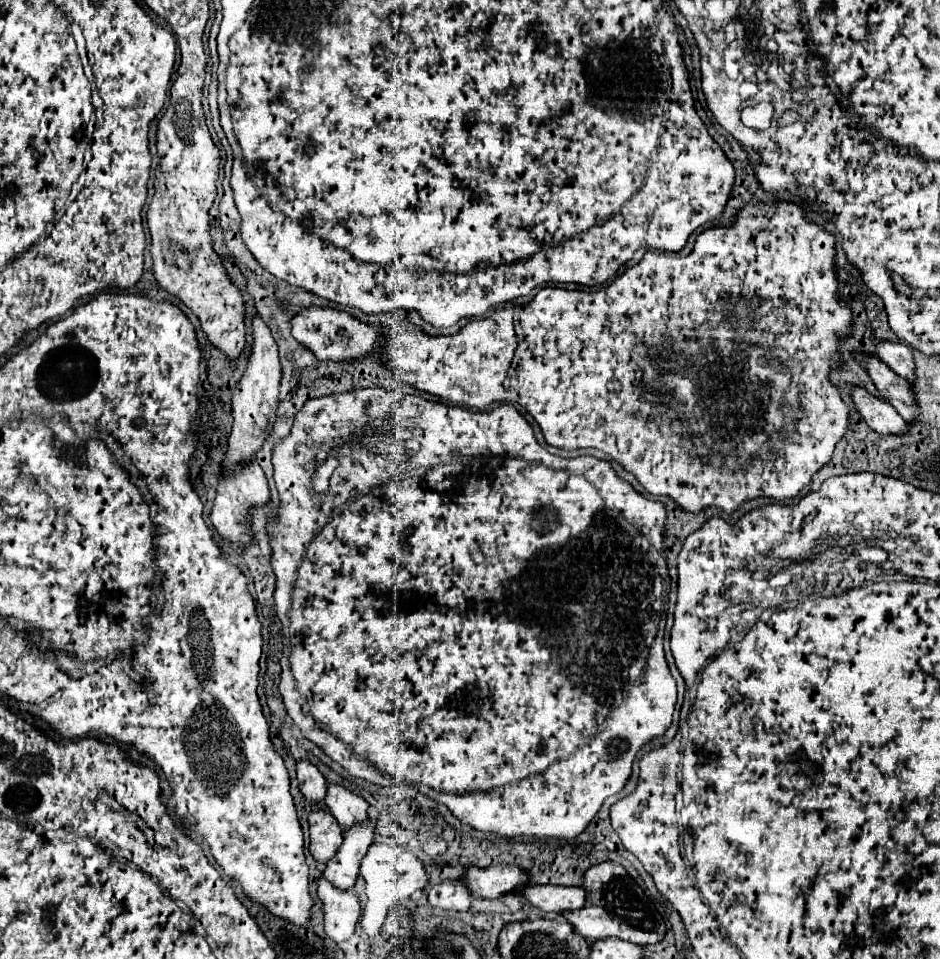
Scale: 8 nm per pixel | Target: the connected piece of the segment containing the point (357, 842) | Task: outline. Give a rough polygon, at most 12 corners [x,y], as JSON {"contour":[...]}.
{"contour":[[376,818],[344,832],[324,876],[352,888],[360,860],[372,844]]}

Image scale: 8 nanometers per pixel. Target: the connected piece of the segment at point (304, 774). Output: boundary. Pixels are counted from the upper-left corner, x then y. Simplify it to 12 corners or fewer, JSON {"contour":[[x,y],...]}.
{"contour":[[306,758],[296,762],[300,792],[320,802],[326,778]]}

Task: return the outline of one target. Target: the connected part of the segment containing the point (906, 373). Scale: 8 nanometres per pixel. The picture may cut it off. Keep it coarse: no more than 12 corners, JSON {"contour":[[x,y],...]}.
{"contour":[[880,342],[878,358],[914,382],[914,356],[902,342]]}

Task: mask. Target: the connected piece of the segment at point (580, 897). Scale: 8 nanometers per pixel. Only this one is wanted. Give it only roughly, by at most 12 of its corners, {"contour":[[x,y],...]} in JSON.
{"contour":[[530,884],[522,896],[542,912],[578,910],[584,888]]}

